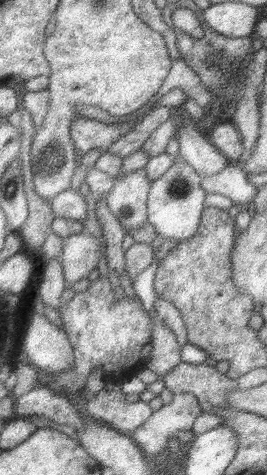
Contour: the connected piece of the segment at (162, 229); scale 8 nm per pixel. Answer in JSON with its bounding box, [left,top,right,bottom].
[148,155,206,243]

